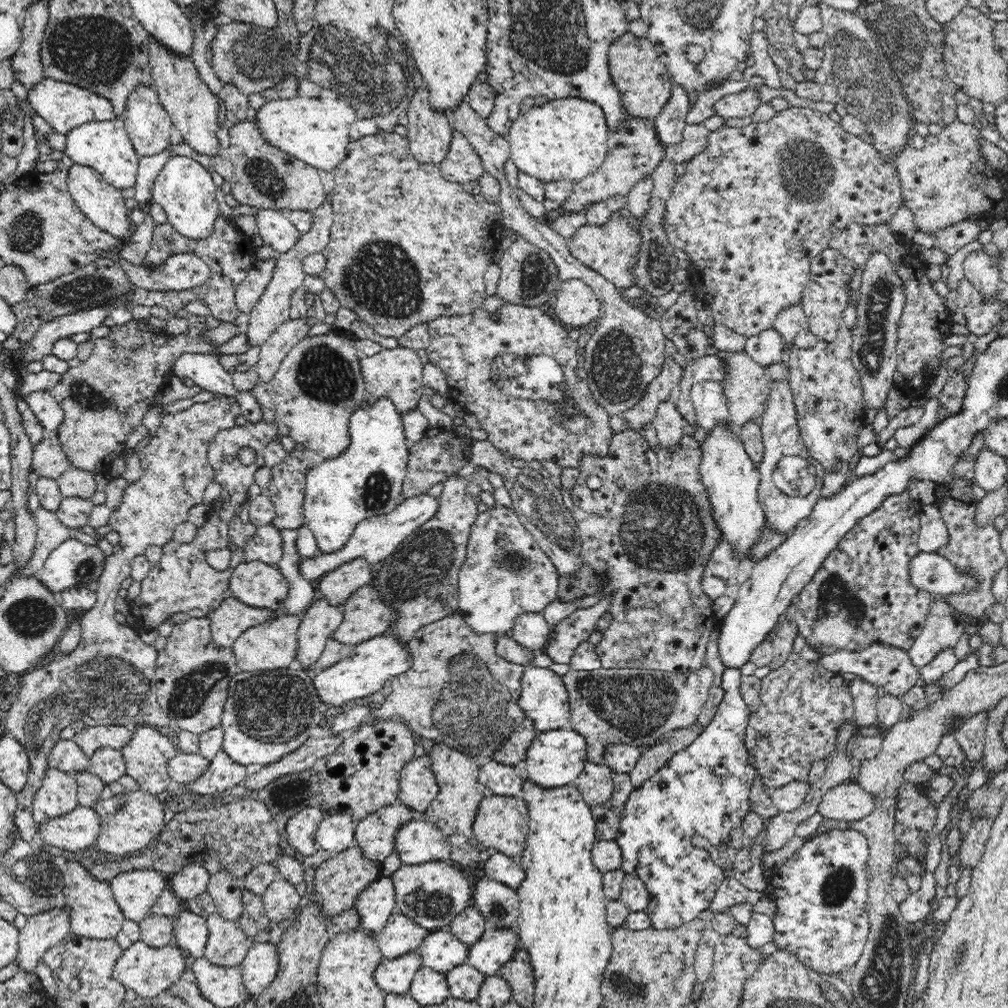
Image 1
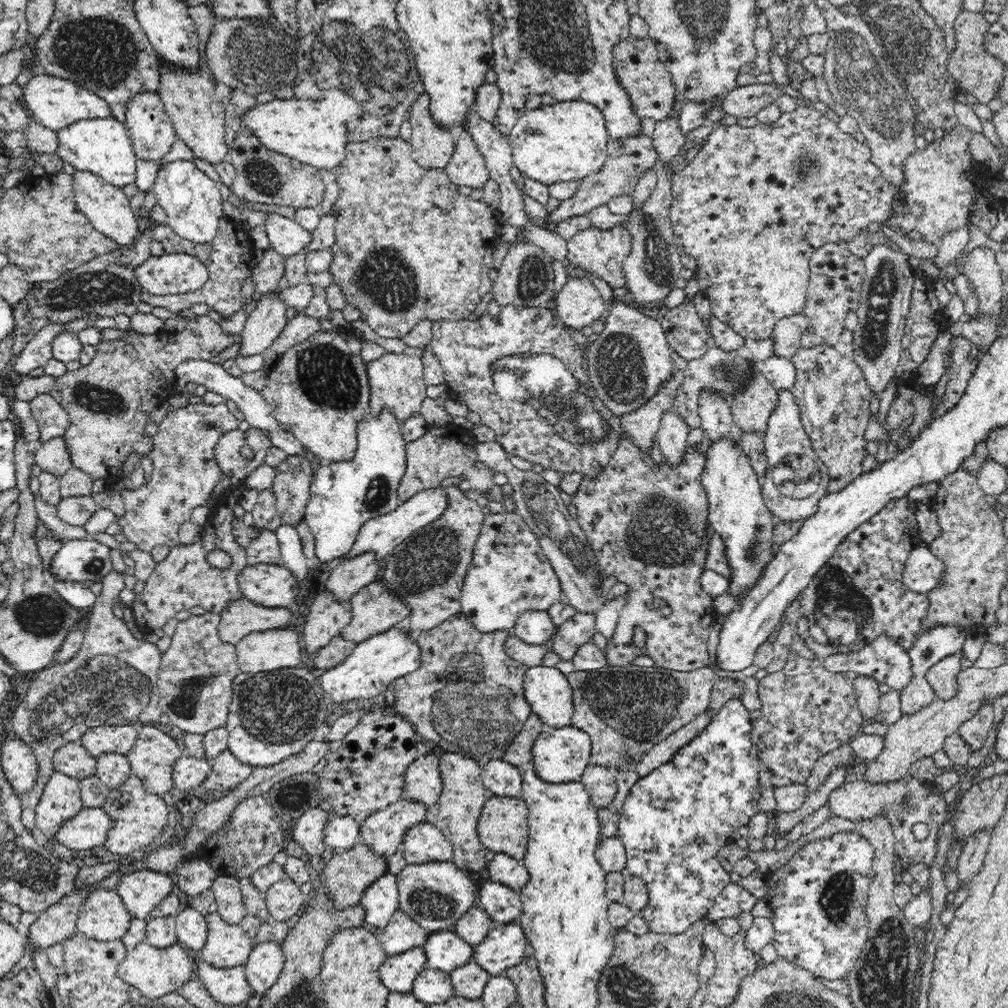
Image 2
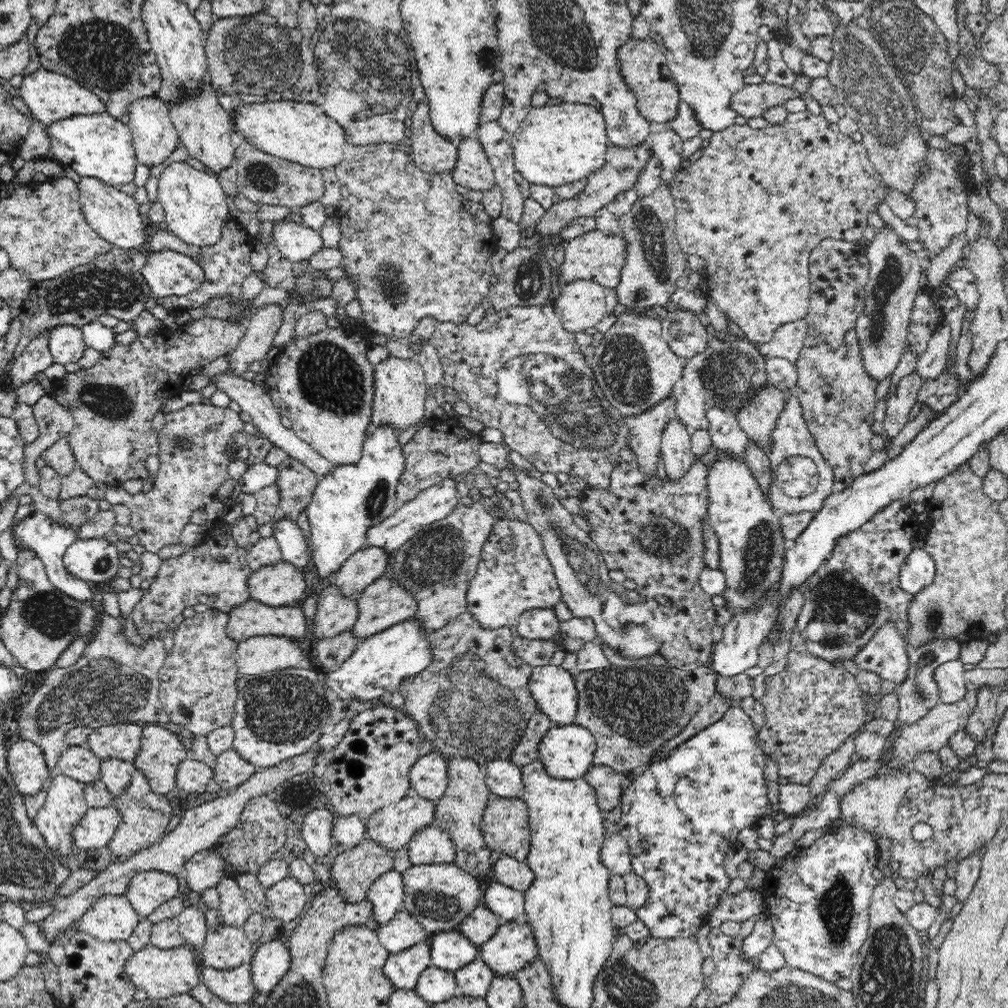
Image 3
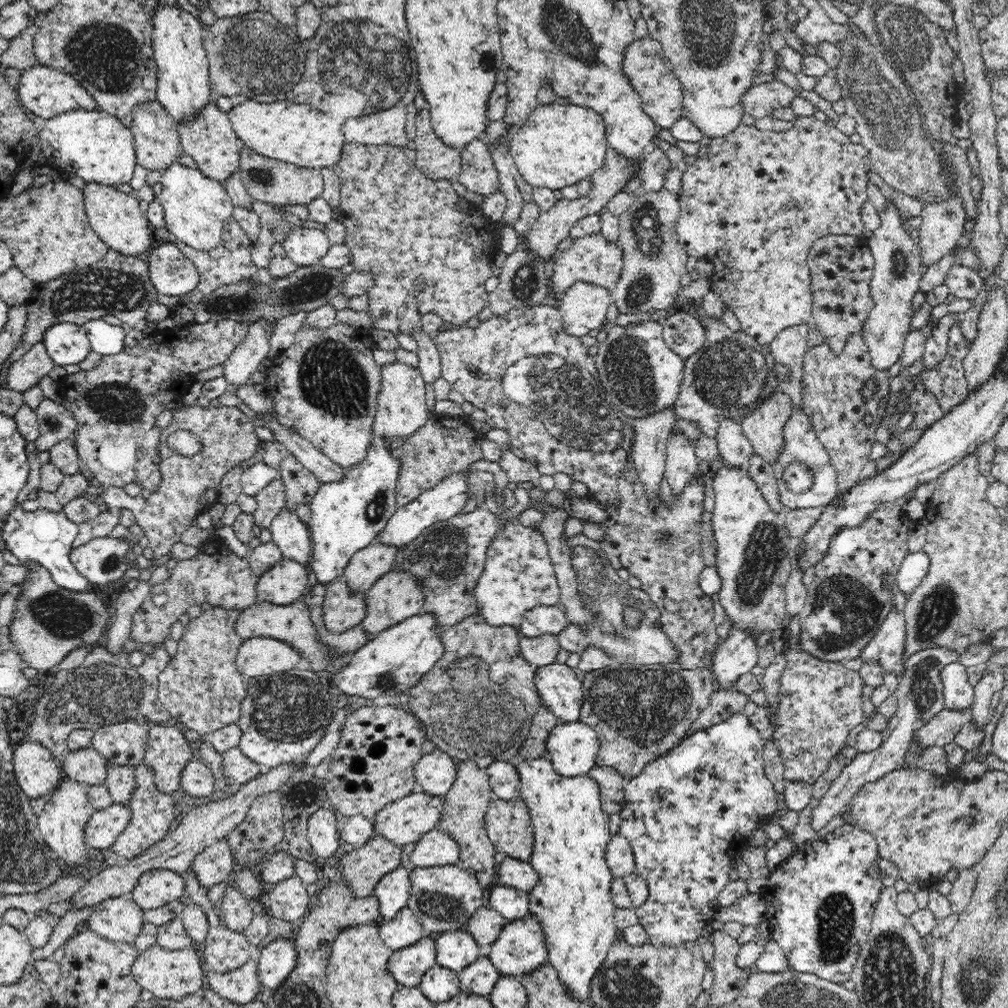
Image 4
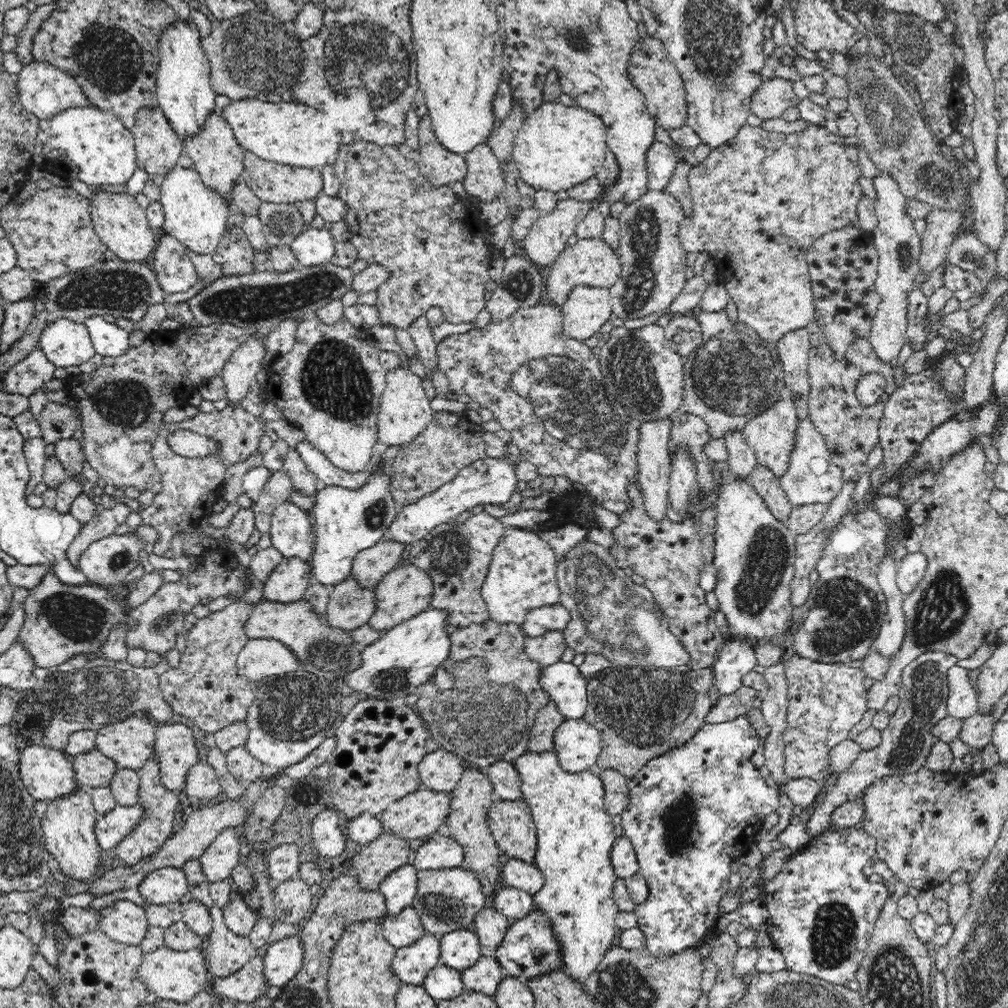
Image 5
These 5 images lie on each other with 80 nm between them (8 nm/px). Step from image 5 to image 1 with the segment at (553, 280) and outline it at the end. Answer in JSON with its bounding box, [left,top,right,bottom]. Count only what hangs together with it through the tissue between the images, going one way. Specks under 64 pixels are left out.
[568,213,640,289]

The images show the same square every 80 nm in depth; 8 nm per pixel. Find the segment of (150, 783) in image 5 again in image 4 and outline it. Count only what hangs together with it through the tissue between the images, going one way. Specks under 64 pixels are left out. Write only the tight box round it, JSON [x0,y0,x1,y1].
[112,765,176,862]

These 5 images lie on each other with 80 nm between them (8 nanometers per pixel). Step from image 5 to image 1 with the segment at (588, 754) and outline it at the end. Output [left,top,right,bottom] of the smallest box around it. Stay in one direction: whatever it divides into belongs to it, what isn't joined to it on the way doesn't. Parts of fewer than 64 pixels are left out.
[526,728,587,788]

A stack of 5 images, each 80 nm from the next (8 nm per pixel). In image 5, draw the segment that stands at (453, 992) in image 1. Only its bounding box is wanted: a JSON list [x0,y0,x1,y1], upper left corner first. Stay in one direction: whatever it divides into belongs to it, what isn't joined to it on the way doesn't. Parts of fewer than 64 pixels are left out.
[461,955,506,996]

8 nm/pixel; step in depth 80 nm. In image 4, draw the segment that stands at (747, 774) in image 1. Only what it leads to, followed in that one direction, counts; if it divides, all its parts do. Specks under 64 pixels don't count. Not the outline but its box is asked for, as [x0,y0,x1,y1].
[619,712,780,947]

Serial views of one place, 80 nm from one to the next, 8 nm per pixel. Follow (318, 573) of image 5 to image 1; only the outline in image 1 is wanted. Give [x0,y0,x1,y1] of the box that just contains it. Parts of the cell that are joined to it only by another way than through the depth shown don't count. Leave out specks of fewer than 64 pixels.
[304,397,409,554]

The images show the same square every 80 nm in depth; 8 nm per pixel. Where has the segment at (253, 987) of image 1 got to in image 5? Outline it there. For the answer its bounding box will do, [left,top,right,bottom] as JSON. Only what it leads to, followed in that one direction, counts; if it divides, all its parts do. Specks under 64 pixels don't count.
[263,934,304,987]

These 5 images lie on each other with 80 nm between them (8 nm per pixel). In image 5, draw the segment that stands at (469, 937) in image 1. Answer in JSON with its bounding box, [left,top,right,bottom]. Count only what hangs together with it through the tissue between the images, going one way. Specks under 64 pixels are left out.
[472,907,511,950]

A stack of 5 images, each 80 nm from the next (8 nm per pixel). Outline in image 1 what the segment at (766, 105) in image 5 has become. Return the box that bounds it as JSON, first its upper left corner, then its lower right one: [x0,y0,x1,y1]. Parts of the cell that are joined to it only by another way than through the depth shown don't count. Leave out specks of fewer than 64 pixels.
[714,86,764,118]

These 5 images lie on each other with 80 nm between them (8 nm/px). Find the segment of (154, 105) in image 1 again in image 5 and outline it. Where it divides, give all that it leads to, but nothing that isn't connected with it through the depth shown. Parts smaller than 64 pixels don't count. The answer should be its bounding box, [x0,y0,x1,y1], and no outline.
[131,109,183,178]

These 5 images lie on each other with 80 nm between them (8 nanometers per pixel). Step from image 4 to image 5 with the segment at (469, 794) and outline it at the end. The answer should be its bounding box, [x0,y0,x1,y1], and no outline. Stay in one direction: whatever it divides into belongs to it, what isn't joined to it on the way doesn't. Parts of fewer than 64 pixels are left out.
[447,765,501,896]

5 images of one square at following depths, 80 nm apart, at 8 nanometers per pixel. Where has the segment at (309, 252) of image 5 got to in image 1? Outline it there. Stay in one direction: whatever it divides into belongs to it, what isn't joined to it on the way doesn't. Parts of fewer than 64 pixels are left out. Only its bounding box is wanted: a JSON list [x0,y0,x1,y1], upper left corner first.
[256,209,304,254]

